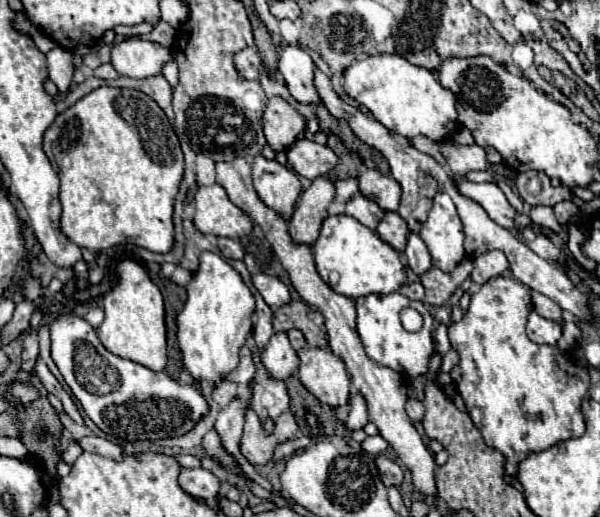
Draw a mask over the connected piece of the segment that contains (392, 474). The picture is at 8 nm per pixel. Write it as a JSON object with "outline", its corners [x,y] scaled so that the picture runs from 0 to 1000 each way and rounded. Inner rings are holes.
{"outline":[[[628,884],[625,896],[628,896],[632,911],[635,911],[642,942],[652,942],[652,938],[662,942],[662,938],[668,938],[668,930],[672,930],[672,907],[658,892],[652,892],[645,884]]]}

